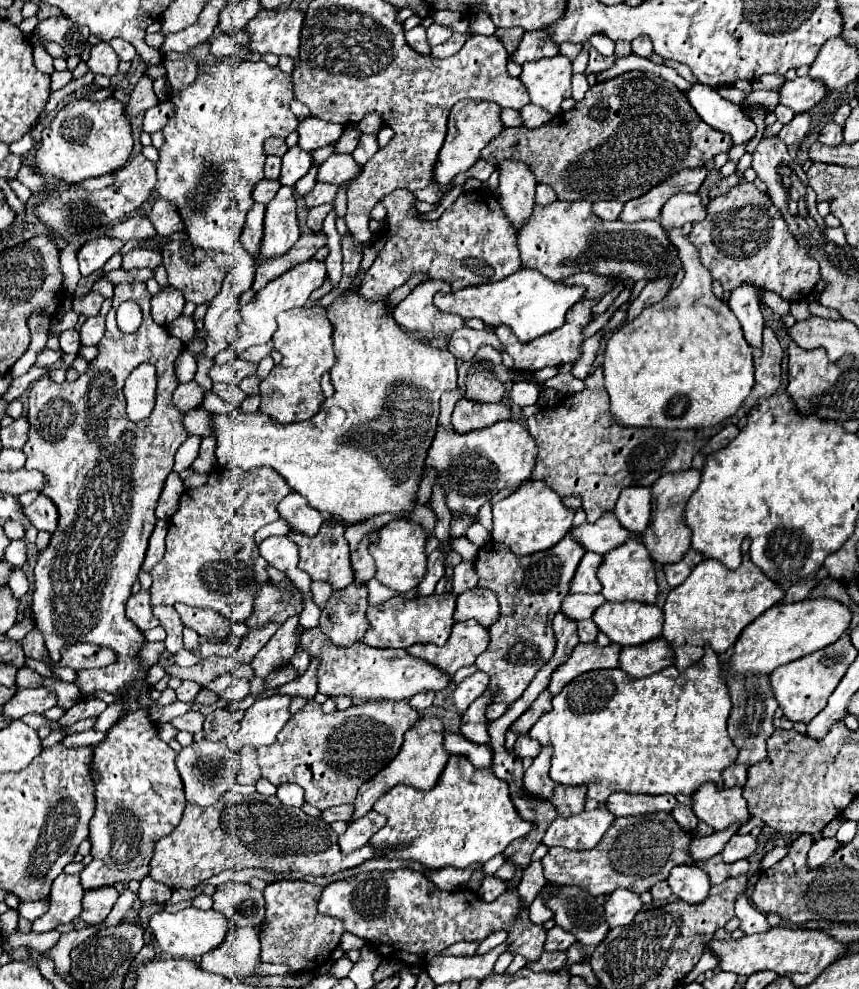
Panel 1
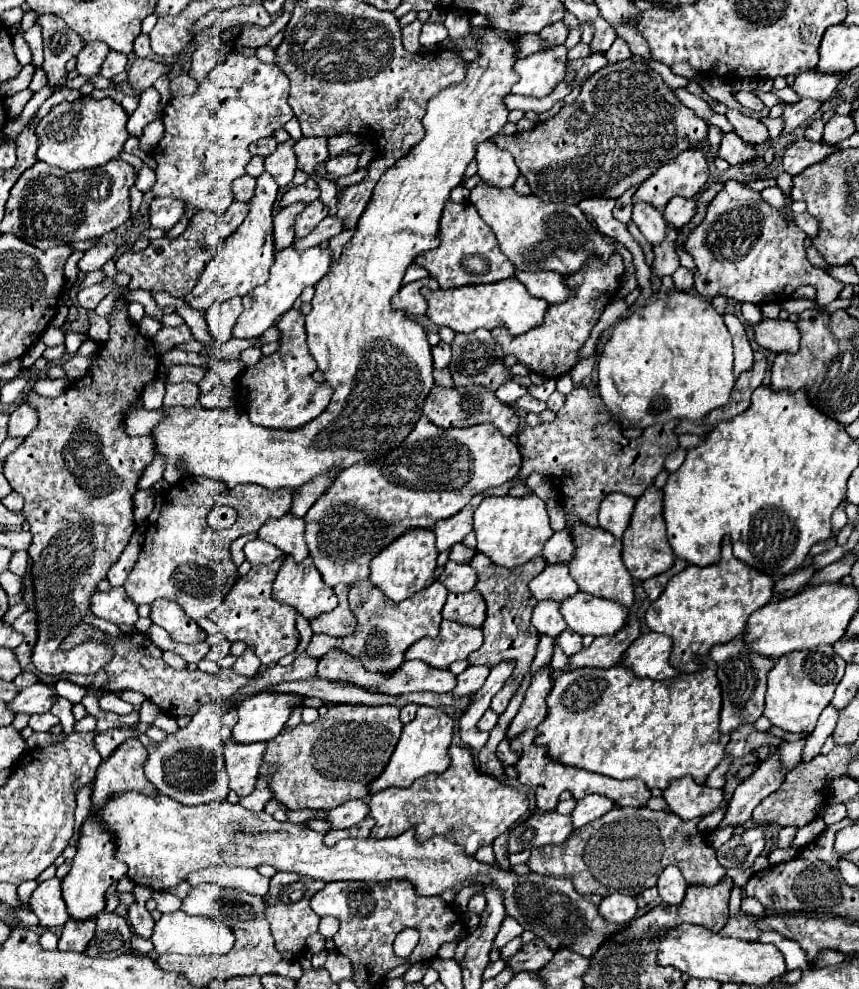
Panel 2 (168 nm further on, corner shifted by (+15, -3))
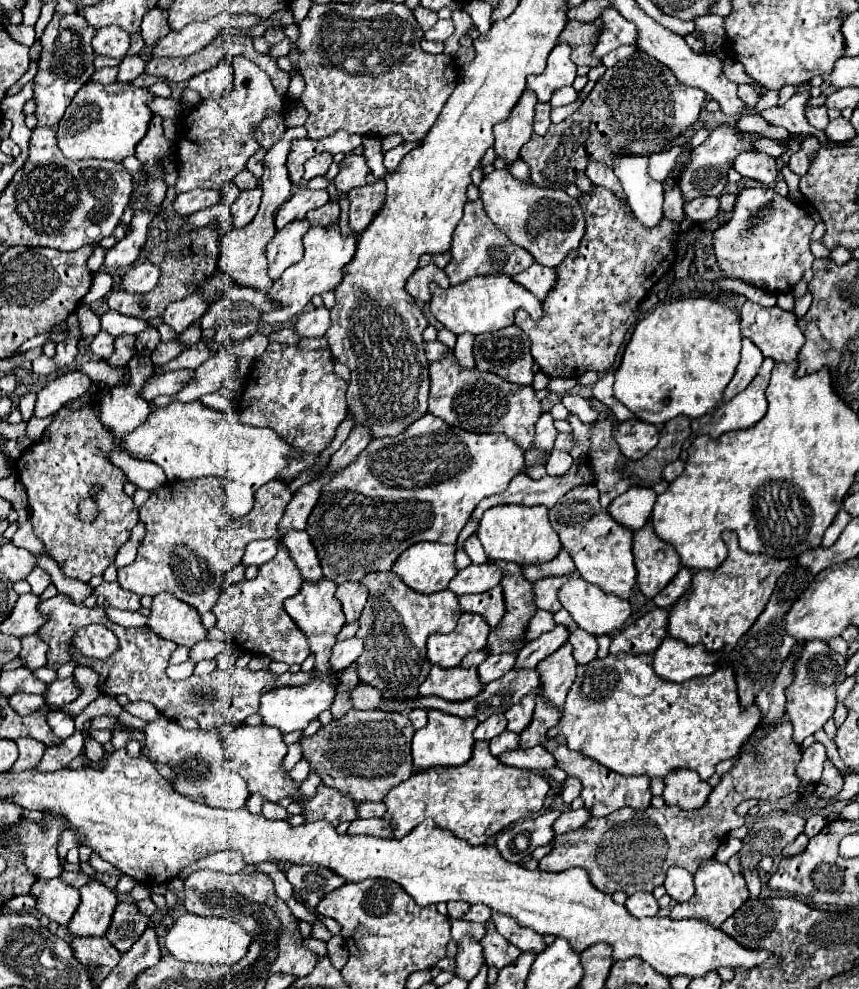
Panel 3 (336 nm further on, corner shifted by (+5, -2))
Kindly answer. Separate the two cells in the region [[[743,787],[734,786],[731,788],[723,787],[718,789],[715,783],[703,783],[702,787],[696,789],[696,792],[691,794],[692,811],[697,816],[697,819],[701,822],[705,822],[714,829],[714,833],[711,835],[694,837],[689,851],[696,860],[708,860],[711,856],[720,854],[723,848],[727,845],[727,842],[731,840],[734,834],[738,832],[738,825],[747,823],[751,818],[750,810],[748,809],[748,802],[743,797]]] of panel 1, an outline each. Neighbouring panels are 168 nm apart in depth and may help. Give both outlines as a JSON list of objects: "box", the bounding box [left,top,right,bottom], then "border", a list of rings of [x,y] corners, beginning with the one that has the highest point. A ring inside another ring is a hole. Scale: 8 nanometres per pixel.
[{"box":[690,782,751,831],"border":[[[713,782],[703,783],[691,794],[690,807],[699,821],[708,824],[714,831],[723,831],[730,824],[743,825],[751,818],[742,792],[742,786],[718,789]]]},{"box":[689,824,738,860],"border":[[[730,824],[723,831],[714,831],[711,835],[694,837],[689,851],[696,860],[708,860],[711,856],[720,854],[727,842],[738,832],[738,824]]]}]

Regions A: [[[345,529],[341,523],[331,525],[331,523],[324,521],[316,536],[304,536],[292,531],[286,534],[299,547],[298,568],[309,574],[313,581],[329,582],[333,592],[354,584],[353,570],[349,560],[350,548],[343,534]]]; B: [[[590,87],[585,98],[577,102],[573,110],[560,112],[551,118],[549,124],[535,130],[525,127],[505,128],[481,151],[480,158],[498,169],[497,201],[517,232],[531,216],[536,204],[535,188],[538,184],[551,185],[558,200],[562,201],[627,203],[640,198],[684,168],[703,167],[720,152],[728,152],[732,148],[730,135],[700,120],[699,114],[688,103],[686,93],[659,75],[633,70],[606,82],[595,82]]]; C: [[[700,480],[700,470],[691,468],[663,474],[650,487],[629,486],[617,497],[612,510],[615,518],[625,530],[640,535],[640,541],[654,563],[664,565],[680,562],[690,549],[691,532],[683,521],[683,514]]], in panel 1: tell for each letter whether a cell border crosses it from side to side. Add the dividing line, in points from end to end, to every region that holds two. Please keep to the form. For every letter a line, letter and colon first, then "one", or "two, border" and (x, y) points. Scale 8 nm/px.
A: one
B: two, border (497, 167), (502, 160), (507, 158), (521, 160), (538, 183)
C: two, border (650, 486), (652, 503), (650, 518), (640, 535)

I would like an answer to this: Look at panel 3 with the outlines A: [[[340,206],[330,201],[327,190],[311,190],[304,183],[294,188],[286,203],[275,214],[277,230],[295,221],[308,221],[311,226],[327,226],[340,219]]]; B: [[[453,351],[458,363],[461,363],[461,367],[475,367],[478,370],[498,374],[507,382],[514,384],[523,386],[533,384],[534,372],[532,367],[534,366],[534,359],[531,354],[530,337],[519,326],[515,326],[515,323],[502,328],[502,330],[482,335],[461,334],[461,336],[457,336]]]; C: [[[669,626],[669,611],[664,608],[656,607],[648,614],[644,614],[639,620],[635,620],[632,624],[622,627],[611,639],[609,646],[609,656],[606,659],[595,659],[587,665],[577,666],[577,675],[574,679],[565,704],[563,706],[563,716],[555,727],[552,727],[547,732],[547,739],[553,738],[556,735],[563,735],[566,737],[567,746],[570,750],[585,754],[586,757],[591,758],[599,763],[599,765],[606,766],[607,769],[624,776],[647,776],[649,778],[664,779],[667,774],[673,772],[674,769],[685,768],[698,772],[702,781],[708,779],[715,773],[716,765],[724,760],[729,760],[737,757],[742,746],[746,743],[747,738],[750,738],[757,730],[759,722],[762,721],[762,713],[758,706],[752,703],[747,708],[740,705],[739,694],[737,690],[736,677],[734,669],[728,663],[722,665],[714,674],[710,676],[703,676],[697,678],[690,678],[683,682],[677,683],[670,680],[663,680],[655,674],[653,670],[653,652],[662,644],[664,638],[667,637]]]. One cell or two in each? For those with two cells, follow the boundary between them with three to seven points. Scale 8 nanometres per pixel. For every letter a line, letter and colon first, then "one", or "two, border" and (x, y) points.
A: two, border (329, 201), (326, 201), (321, 206), (313, 207), (306, 214), (307, 220)
B: two, border (475, 335), (472, 348), (475, 366)
C: two, border (609, 654), (621, 652), (651, 654)

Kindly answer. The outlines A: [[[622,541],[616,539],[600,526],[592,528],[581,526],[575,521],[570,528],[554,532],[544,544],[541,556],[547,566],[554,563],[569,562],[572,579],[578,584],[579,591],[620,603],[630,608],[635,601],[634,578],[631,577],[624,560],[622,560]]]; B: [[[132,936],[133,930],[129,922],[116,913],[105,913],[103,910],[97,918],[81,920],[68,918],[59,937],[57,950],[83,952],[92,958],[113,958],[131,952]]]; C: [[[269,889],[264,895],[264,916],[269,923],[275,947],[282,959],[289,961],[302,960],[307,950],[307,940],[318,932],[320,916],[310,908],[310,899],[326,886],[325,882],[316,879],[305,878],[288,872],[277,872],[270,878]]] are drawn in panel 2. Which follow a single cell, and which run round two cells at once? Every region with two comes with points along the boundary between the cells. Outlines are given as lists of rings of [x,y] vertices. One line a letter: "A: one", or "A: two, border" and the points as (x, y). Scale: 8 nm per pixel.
A: two, border (570, 528), (575, 550), (569, 562)
B: two, border (96, 918), (94, 933), (84, 947), (83, 952)
C: one

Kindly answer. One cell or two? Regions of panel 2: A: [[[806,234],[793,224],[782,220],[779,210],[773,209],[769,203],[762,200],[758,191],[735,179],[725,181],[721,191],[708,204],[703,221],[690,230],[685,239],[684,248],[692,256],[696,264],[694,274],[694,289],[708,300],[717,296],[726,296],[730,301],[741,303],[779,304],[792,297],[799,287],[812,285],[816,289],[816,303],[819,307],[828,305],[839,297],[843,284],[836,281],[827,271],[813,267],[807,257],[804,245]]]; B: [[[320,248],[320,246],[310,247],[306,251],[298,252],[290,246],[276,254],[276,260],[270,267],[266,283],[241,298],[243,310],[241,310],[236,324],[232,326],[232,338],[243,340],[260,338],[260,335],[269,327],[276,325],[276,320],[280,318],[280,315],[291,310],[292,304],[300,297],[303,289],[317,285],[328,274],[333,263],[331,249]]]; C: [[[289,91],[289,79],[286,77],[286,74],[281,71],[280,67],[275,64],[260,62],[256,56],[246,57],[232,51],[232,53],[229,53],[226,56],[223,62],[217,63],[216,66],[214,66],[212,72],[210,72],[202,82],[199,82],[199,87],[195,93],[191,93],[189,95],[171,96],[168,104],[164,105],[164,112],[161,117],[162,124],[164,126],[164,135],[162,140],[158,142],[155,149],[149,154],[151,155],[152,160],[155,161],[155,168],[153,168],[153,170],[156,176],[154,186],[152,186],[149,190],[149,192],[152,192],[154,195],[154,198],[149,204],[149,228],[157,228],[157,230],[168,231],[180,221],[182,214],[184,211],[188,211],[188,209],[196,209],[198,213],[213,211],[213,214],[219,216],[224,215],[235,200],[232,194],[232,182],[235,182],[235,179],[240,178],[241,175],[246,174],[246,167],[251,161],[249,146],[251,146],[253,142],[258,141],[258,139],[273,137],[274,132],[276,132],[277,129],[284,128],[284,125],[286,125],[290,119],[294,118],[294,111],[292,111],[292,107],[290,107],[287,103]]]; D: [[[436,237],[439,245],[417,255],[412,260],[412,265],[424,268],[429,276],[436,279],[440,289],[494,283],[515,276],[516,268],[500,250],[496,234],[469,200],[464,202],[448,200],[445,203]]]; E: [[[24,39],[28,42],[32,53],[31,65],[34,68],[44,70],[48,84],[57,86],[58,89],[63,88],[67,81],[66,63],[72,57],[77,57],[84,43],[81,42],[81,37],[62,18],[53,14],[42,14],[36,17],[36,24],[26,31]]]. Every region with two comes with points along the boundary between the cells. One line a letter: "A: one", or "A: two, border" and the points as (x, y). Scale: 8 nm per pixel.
A: one
B: one
C: two, border (154, 198), (167, 195), (178, 198), (183, 203), (185, 210)
D: one
E: two, border (36, 23), (42, 37), (42, 66)

